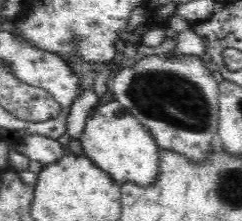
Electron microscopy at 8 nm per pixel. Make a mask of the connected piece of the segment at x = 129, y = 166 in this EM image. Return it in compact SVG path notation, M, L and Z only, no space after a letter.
M116 99L96 107L86 121L81 147L99 169L106 171L121 186L130 181L141 187L153 186L159 175L159 151L155 138Z

